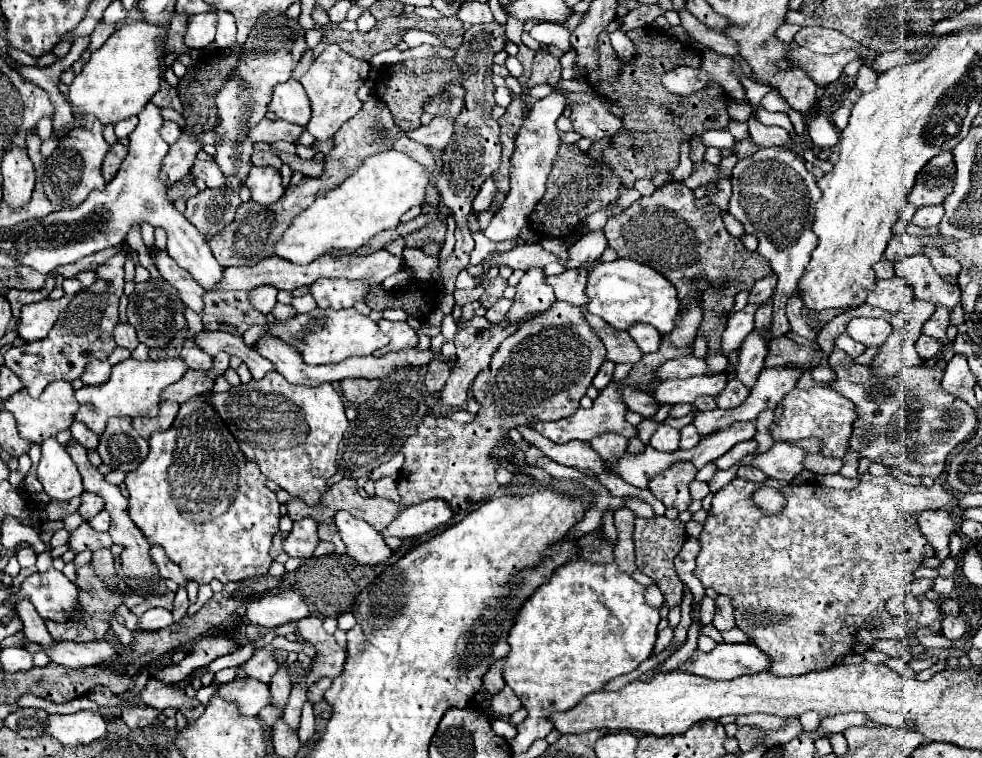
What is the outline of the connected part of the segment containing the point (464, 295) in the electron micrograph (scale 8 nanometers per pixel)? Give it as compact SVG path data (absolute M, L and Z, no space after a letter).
M476 286L476 288L470 288L470 290L454 290L454 298L456 298L456 306L464 306L468 302L474 302L478 300L478 296L482 294L482 286Z

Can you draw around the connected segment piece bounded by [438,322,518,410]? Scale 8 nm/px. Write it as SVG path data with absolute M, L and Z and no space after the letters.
M458 322L458 332L456 332L456 338L454 338L456 346L460 346L460 352L456 354L456 356L458 356L458 362L456 362L456 366L452 368L452 374L450 374L450 378L446 380L446 386L444 386L442 392L440 392L440 402L438 402L440 408L444 408L444 410L454 410L454 408L460 408L460 406L466 402L466 392L468 392L470 382L476 378L476 374L478 374L480 370L484 370L484 368L490 364L490 358L492 358L492 354L498 350L500 342L502 342L506 336L510 336L516 328L518 328L518 324L512 324L512 326L508 326L508 328L502 328L500 324L496 324L492 330L476 330L476 328L470 326L470 324Z

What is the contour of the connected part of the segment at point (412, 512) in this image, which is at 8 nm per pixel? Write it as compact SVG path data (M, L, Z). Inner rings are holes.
M426 500L398 514L398 518L382 530L382 536L418 538L444 526L452 518L452 510L444 500Z

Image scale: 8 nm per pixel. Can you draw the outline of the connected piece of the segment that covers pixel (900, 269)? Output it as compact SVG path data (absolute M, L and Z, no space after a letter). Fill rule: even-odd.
M924 254L900 260L896 264L896 274L900 274L912 284L914 296L918 300L928 300L946 308L954 308L960 302L960 288L956 284L946 284Z

